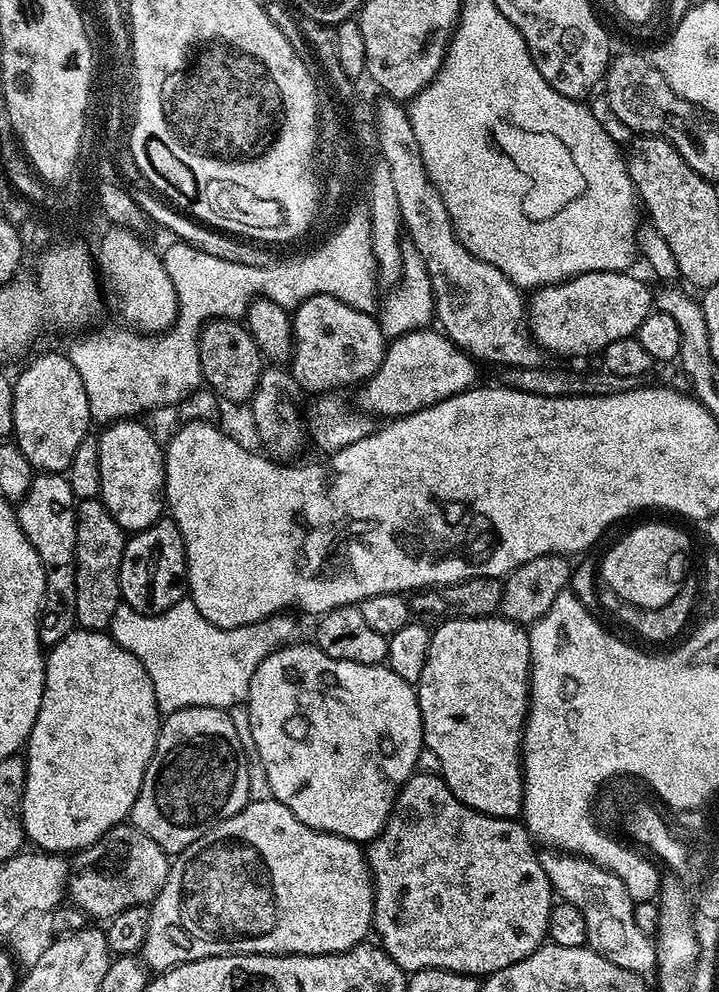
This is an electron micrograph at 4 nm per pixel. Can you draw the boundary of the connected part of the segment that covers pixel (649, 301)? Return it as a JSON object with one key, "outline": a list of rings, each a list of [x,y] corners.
{"outline":[[[587,272],[559,284],[545,284],[527,301],[531,337],[545,353],[556,356],[592,356],[603,353],[610,342],[635,336],[654,308],[654,292],[636,276],[622,272]]]}

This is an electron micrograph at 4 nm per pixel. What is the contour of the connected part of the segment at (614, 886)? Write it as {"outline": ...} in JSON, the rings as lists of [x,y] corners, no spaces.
{"outline":[[[559,850],[544,851],[539,853],[539,857],[542,870],[546,870],[552,883],[553,893],[559,899],[578,906],[578,910],[582,910],[582,918],[586,918],[587,947],[593,948],[599,956],[627,972],[655,973],[656,946],[653,937],[643,933],[641,927],[634,923],[636,905],[622,878],[579,854]]]}

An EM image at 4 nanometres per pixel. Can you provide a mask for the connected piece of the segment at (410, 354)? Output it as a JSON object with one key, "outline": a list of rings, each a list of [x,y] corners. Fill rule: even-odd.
{"outline":[[[418,328],[397,336],[384,349],[382,366],[357,389],[355,403],[373,417],[399,418],[467,392],[477,383],[477,361],[443,331]],[[373,412],[373,413],[372,413]],[[376,415],[376,416],[375,416]]]}

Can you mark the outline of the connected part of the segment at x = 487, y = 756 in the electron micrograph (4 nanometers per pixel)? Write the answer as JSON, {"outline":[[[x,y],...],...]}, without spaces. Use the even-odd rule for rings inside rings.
{"outline":[[[479,616],[465,620],[448,620],[445,624],[435,625],[430,642],[430,654],[426,654],[426,670],[422,670],[422,678],[416,688],[416,697],[420,700],[420,713],[424,727],[424,746],[430,753],[436,755],[440,763],[439,775],[444,777],[450,791],[463,804],[473,808],[475,812],[485,812],[491,816],[506,816],[516,818],[521,815],[524,806],[524,769],[522,767],[522,741],[524,739],[524,721],[528,718],[528,702],[530,699],[530,673],[532,659],[530,658],[530,642],[528,632],[520,624],[507,620],[504,616]]]}

